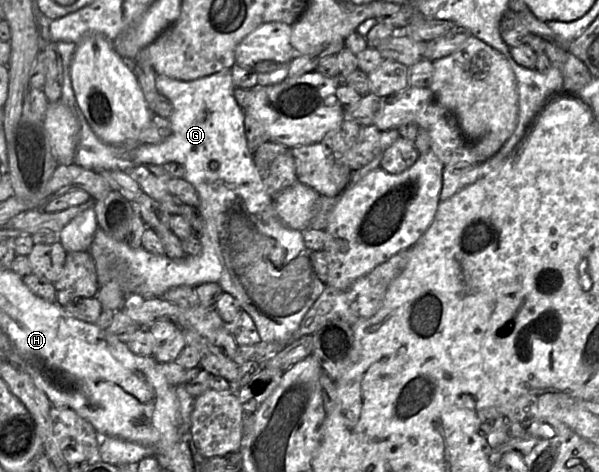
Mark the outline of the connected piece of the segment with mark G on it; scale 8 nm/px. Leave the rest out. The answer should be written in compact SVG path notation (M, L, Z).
M231 68L193 80L177 80L164 75L156 76L159 93L172 103L173 111L168 118L172 132L160 143L112 145L132 164L164 165L177 161L185 166L185 179L198 192L199 211L203 229L199 235L202 250L198 255L172 259L167 254L156 255L145 248L133 248L127 241L117 241L110 234L98 229L89 248L97 270L99 290L96 297L104 309L116 311L137 298L161 297L169 288L215 282L223 291L233 295L254 321L260 338L265 342L283 342L300 327L306 313L323 290L311 260L311 251L305 246L301 231L286 226L278 217L273 196L267 191L254 154L248 147L245 131L245 114L236 101L233 91Z

